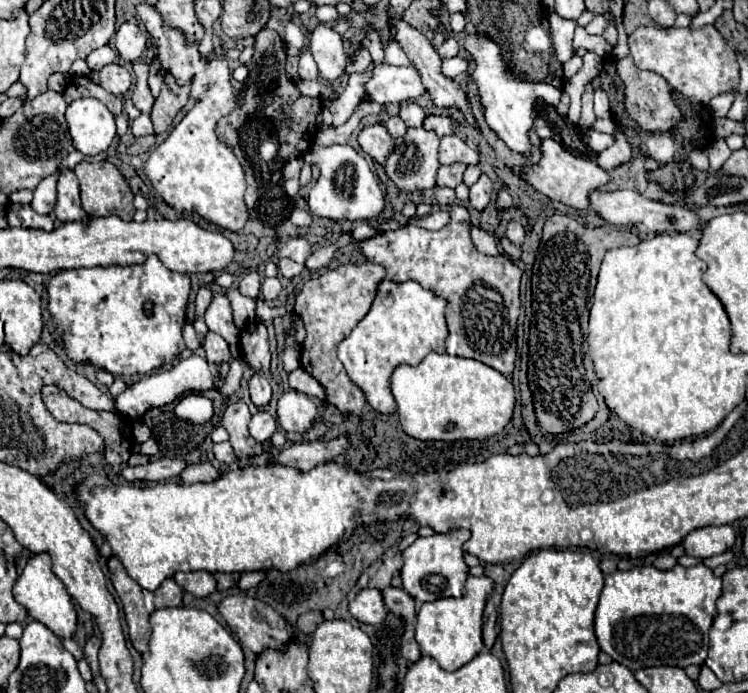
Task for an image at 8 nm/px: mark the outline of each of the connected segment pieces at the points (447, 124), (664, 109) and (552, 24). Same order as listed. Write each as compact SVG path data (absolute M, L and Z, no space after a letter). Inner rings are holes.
M429 115L425 119L425 129L431 129L435 131L437 137L445 137L445 135L453 135L455 133L455 127L457 123L451 119L451 117L439 117L439 115Z
M631 57L617 61L617 73L625 83L625 109L643 129L647 129L647 131L669 131L681 121L681 111L673 103L671 89L661 75L637 69Z
M549 13L547 21L549 21L549 29L551 29L551 39L553 39L555 55L557 55L559 63L565 63L565 61L569 61L573 57L571 39L573 39L573 31L577 27L577 21L563 19L557 13Z

